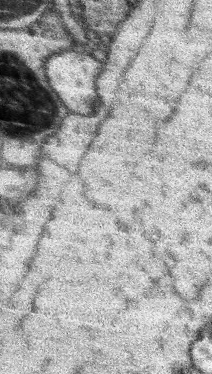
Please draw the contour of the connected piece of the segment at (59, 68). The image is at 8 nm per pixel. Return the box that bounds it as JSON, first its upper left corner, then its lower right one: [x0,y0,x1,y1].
[46,47,104,115]

